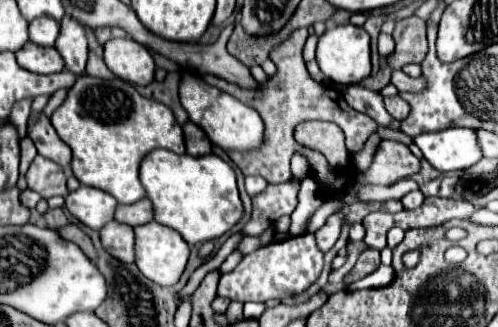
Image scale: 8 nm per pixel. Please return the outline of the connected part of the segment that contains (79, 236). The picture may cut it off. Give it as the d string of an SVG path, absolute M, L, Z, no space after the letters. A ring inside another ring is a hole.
M67 224L67 226L61 226L57 232L59 232L65 240L75 242L75 244L77 244L77 246L95 262L95 248L93 248L89 236L87 236L83 230L79 230L75 224Z

